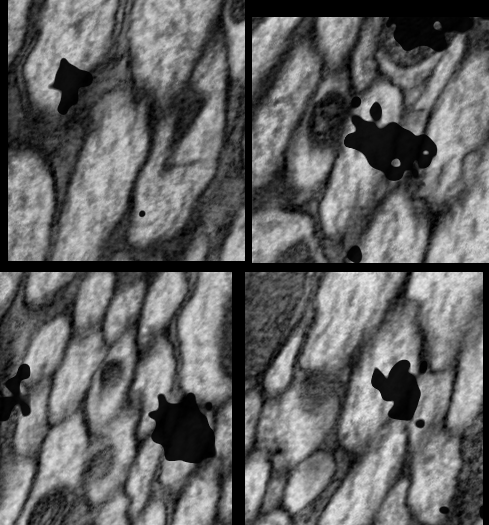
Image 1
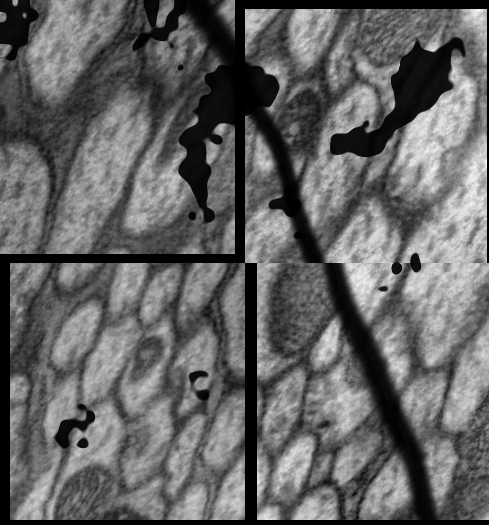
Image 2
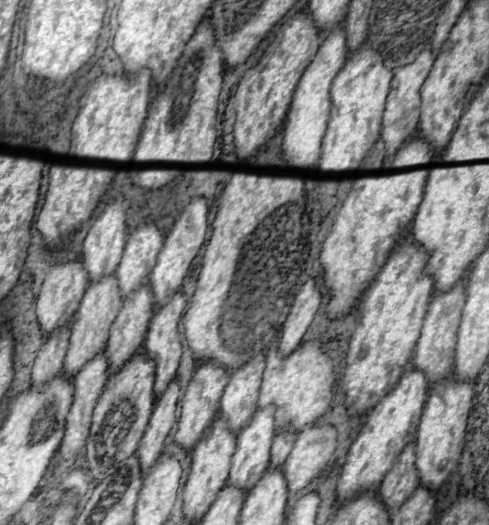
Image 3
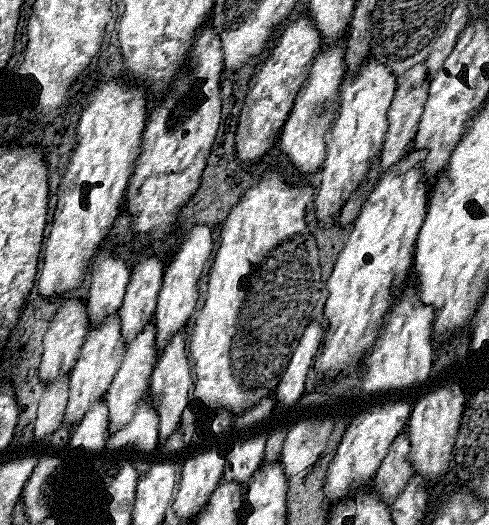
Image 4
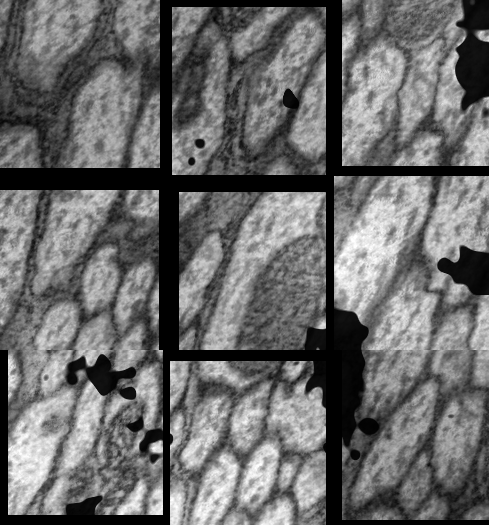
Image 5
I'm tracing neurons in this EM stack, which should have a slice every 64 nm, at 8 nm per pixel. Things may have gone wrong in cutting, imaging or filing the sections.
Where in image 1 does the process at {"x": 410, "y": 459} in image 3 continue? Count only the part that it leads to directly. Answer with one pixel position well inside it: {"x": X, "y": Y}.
{"x": 395, "y": 519}

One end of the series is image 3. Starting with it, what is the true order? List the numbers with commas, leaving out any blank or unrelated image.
3, 5, 4, 1, 2

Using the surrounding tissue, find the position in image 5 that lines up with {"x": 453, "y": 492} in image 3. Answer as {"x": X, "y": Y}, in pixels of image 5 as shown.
{"x": 468, "y": 490}

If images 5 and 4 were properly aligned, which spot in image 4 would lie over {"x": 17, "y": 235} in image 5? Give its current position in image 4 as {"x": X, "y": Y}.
{"x": 24, "y": 232}

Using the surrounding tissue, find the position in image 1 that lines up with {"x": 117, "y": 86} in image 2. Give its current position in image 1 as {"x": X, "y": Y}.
{"x": 112, "y": 104}

